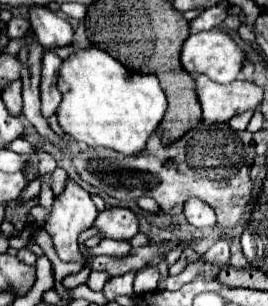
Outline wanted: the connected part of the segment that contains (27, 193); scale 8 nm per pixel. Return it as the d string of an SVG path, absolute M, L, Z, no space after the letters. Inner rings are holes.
M36 177L33 181L31 181L21 195L18 197L23 203L26 203L35 195L39 194L41 190L41 177Z

